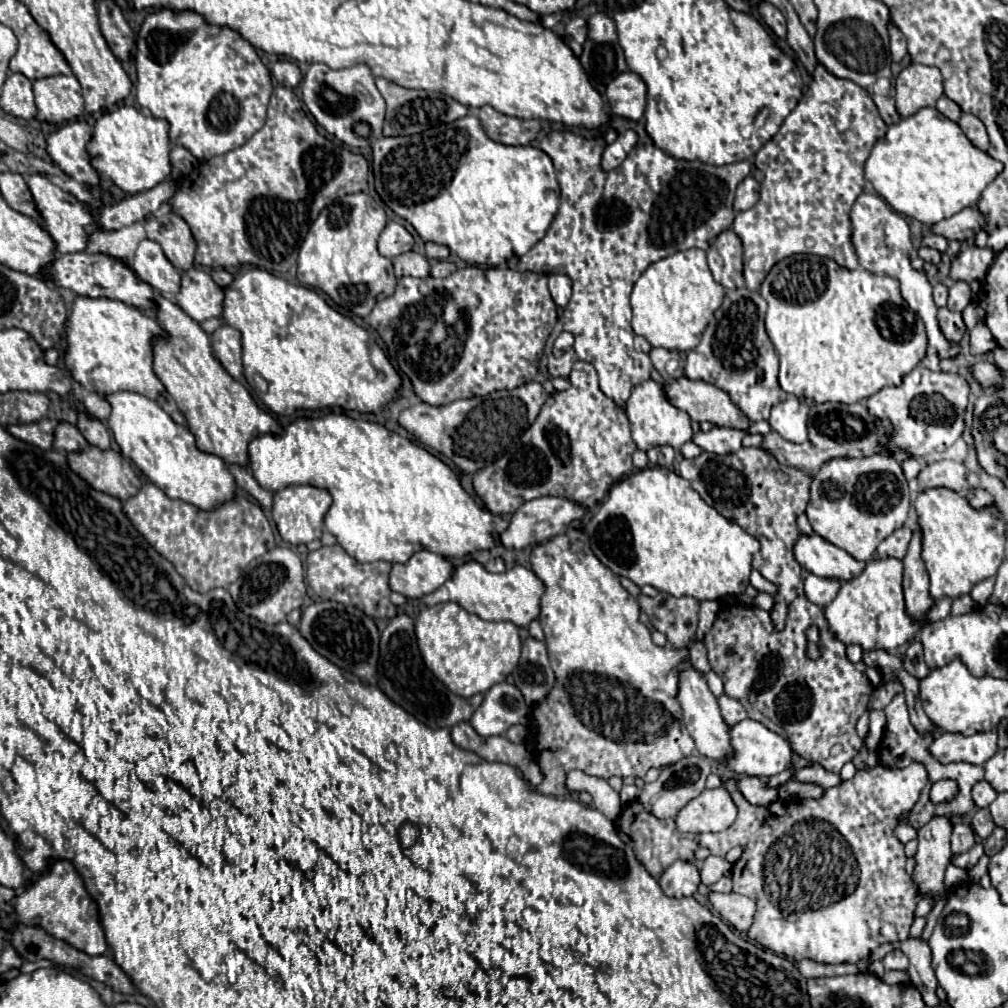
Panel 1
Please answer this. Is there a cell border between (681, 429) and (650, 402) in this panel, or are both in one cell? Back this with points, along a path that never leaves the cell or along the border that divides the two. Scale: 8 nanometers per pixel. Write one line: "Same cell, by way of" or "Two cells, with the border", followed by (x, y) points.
Same cell, by way of (669, 423)

